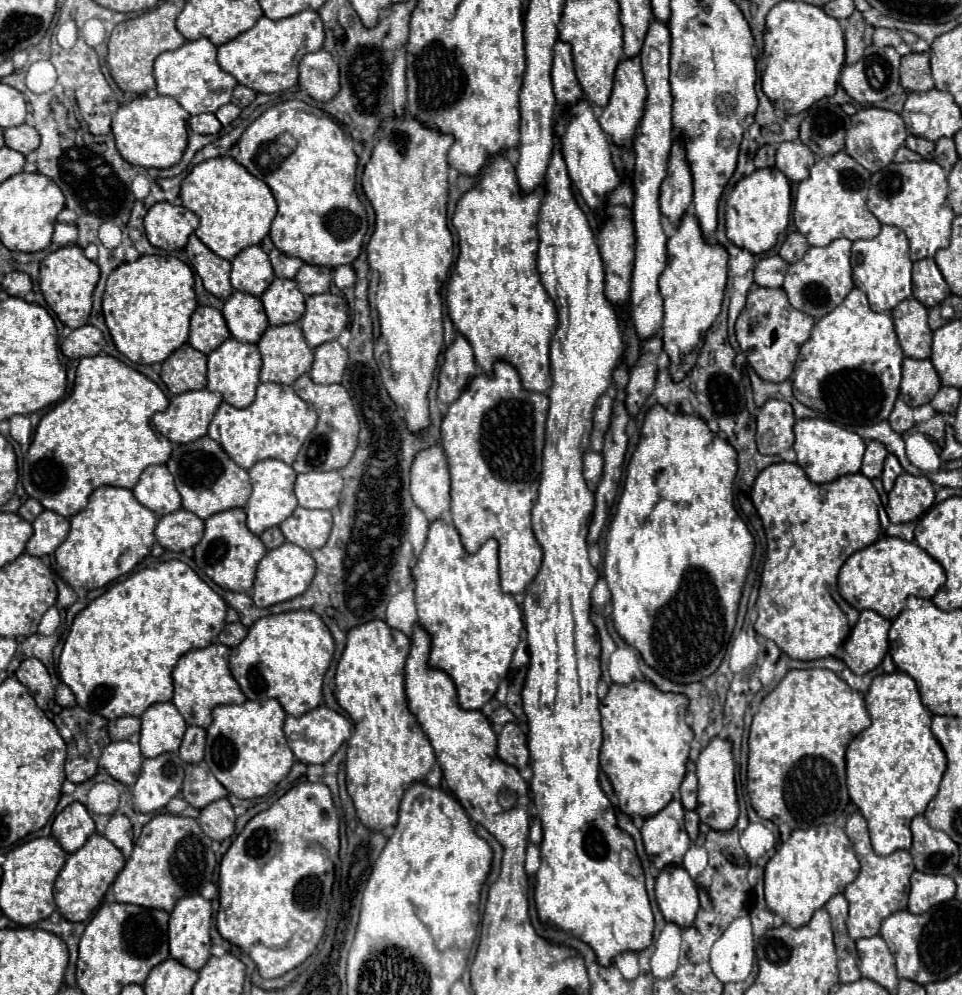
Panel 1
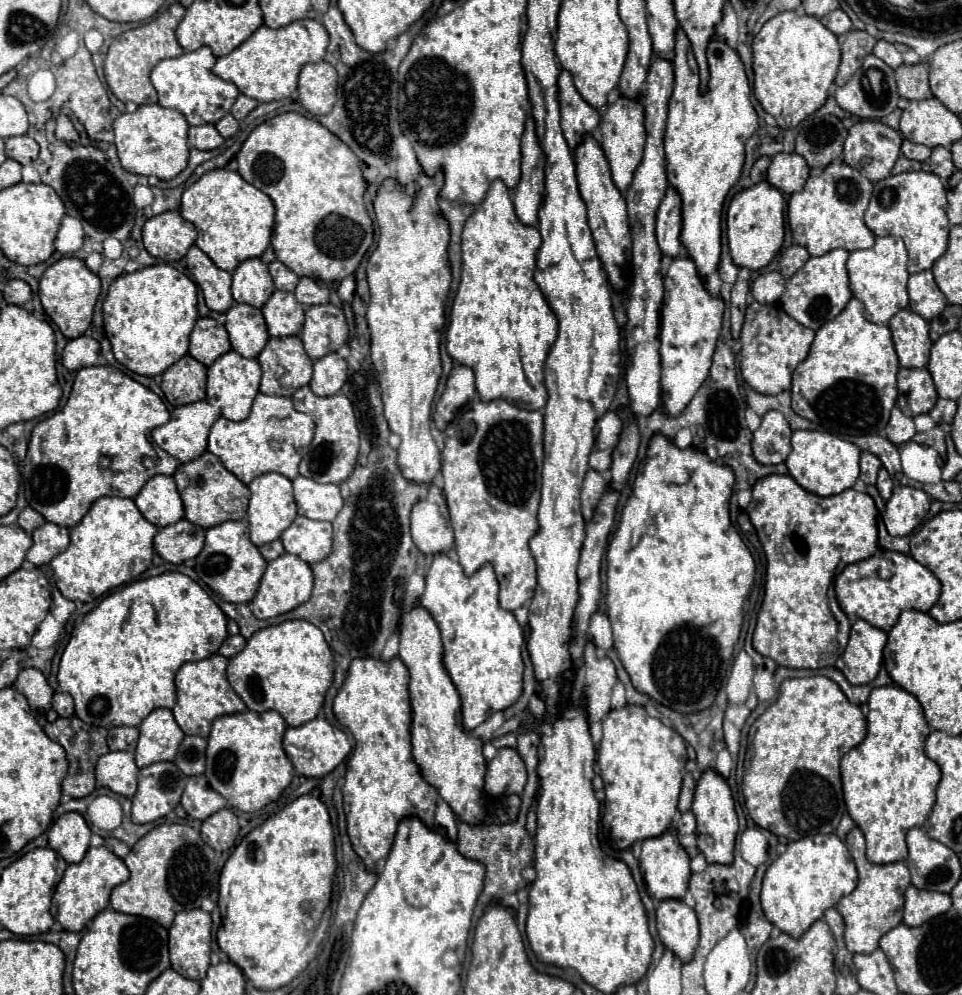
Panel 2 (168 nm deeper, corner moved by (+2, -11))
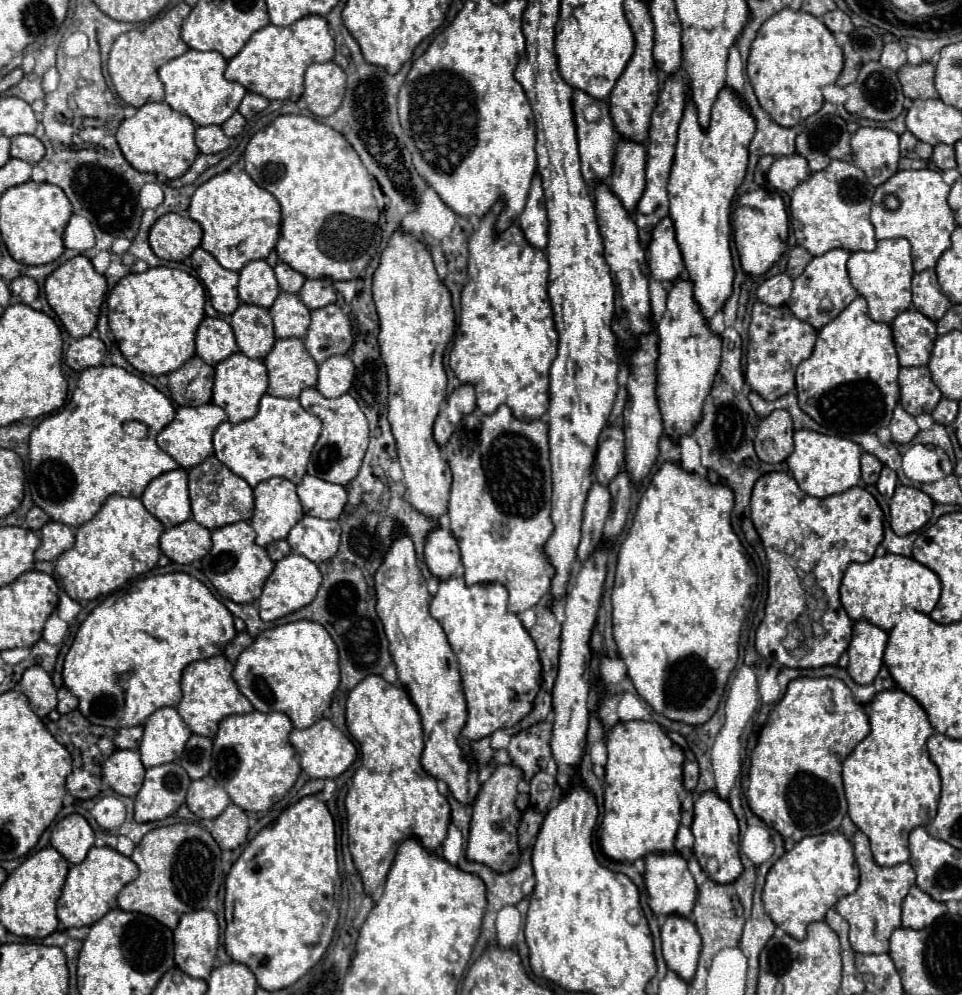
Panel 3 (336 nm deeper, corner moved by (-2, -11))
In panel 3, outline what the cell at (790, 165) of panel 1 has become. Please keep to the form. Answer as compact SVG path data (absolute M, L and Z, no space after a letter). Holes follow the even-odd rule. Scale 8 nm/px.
M785 155L777 157L767 173L767 181L777 191L793 191L799 183L803 183L809 177L809 165L807 159L801 155Z

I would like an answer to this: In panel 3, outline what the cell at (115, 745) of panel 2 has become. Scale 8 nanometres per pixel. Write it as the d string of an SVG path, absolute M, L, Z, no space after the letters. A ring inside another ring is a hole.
M127 727L127 729L117 729L115 735L115 747L117 749L139 749L143 737L143 727Z

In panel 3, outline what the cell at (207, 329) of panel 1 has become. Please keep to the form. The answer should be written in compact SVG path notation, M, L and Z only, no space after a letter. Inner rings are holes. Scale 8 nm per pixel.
M205 317L197 331L197 357L201 357L209 365L217 365L219 361L227 359L229 355L237 353L239 347L235 343L235 335L229 323L219 317Z

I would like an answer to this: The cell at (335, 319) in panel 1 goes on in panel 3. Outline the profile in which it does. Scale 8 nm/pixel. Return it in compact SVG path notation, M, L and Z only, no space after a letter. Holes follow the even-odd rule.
M335 303L311 311L311 325L305 335L305 347L317 363L323 363L333 355L347 353L351 345L351 321Z

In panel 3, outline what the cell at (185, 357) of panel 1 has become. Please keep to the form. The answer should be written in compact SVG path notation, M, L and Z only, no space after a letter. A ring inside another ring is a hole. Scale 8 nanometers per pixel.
M197 355L191 357L183 367L169 373L167 387L177 405L203 405L211 401L215 369Z

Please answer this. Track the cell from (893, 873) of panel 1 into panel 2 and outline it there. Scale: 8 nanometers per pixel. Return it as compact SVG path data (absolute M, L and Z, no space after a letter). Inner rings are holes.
M859 827L851 829L847 835L849 853L857 865L859 883L853 893L845 895L837 909L845 919L845 943L851 953L873 953L879 947L879 939L897 927L903 919L903 893L911 883L911 875L905 863L889 863L889 865L873 865L865 857L865 837Z

